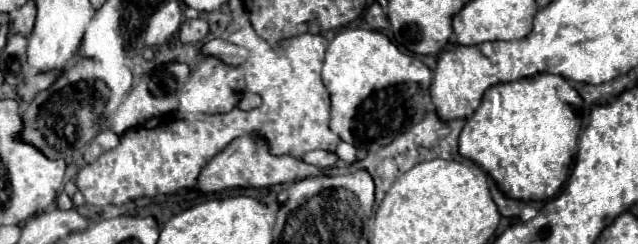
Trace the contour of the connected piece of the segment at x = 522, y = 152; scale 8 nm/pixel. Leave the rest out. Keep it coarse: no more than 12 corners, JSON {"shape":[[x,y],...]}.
{"shape":[[555,74],[497,84],[459,134],[507,198],[571,172],[583,100]]}

